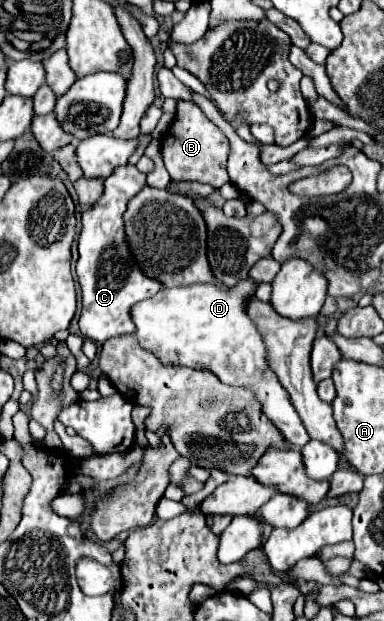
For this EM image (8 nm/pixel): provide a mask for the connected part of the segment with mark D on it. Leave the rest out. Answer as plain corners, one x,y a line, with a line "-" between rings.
244,279
236,287
188,285
160,289
158,295
138,301
138,305
130,309
130,317
136,325
136,335
142,349
154,353
166,365
210,369
228,385
250,387
262,403
262,411
274,421
286,441
296,447
304,447
310,437
294,405
290,403
290,395
286,389
282,389
278,377
268,367
262,337
246,315
246,299
252,295
252,279

